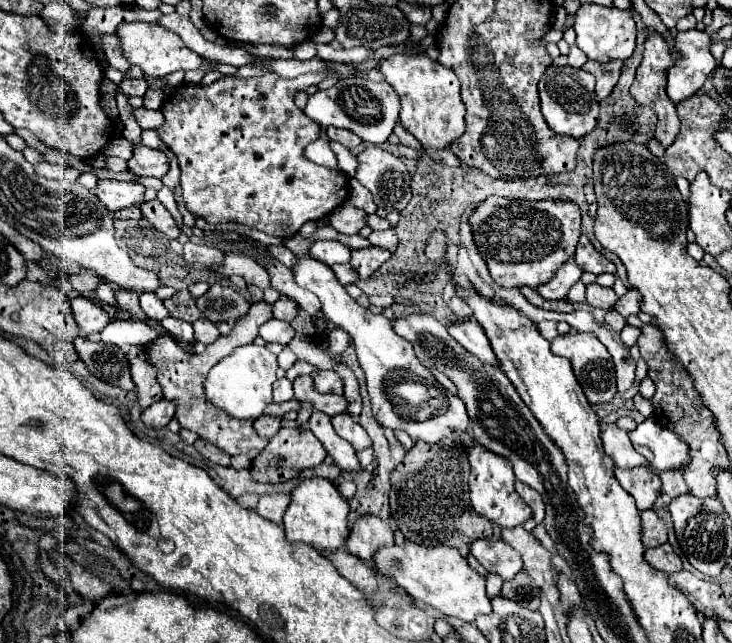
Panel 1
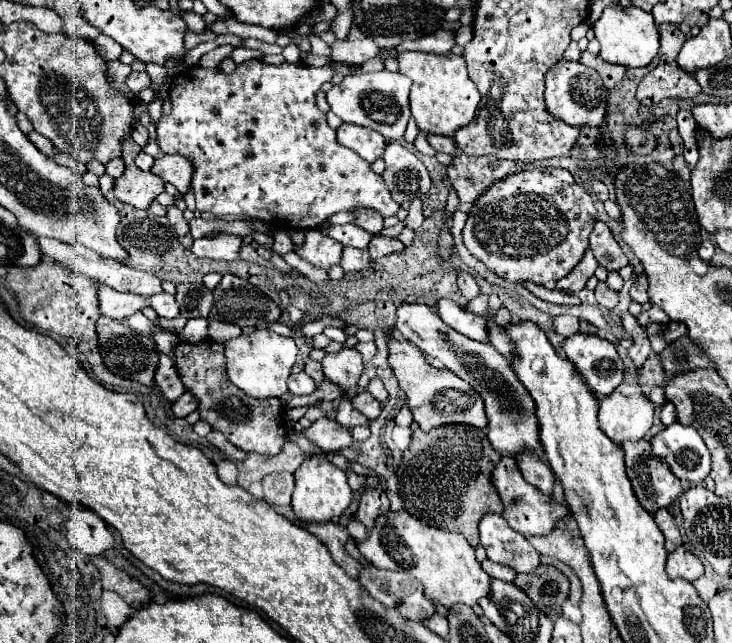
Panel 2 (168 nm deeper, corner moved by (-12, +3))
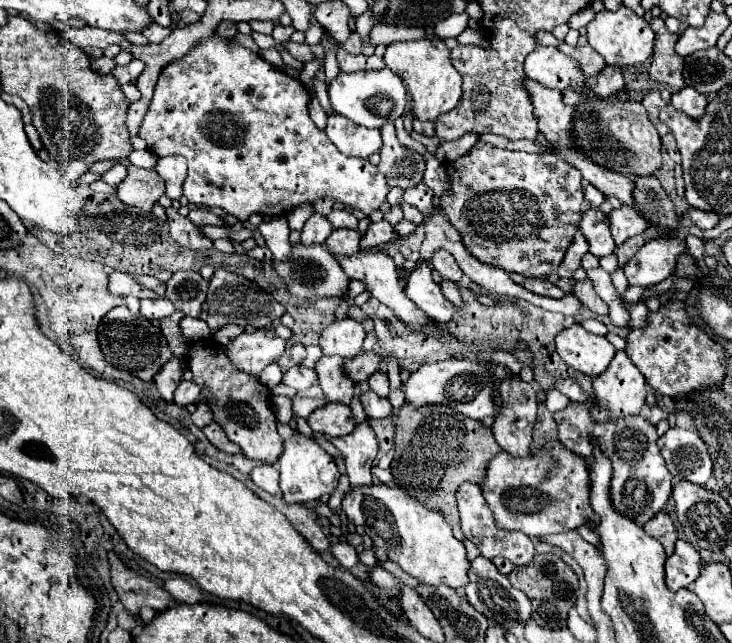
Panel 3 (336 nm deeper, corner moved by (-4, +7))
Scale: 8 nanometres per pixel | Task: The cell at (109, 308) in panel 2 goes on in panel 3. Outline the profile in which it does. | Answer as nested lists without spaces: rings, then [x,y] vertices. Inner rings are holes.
[[[112,272],[108,276],[108,292],[112,296],[120,296],[120,298],[126,298],[126,296],[136,296],[136,298],[156,298],[156,294],[144,286],[140,286],[138,282],[134,282],[134,278],[130,274],[124,274],[124,272]]]

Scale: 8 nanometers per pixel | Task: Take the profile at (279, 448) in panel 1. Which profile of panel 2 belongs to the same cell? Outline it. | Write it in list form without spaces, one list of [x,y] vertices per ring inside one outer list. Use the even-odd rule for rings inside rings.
[[[322,416],[320,420],[316,420],[308,430],[304,430],[304,434],[326,452],[342,450],[342,448],[346,448],[346,446],[350,446],[354,442],[350,430],[340,426],[330,416]]]

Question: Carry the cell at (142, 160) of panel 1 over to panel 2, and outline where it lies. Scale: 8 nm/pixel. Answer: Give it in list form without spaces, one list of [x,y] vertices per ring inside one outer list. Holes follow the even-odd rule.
[[[178,154],[172,156],[160,156],[156,158],[152,172],[156,176],[160,176],[164,182],[170,182],[176,186],[176,190],[184,196],[190,188],[190,180],[192,180],[192,164]]]

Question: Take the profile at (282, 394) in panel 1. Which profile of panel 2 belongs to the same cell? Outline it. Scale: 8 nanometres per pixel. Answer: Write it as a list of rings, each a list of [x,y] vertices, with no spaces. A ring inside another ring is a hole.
[[[298,372],[298,374],[290,374],[288,390],[292,394],[312,394],[316,390],[316,384],[306,372]]]

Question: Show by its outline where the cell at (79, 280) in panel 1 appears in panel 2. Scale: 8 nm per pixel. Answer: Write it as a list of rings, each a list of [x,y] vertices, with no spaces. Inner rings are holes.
[[[38,238],[40,242],[40,252],[42,254],[48,254],[52,256],[56,262],[64,264],[64,266],[72,266],[76,270],[80,270],[82,274],[90,276],[90,278],[96,278],[120,292],[132,292],[132,294],[140,294],[140,296],[154,296],[154,294],[160,294],[164,292],[162,290],[162,284],[160,284],[160,278],[154,276],[154,274],[148,274],[148,272],[142,272],[138,268],[132,268],[132,266],[126,266],[122,262],[116,262],[116,260],[110,260],[110,258],[102,258],[98,256],[94,250],[88,250],[86,246],[80,246],[80,244],[66,244],[66,242],[56,242],[52,238]]]

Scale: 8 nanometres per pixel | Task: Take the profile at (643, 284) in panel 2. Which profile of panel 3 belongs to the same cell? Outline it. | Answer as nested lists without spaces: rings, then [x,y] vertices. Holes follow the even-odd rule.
[[[654,238],[646,242],[624,266],[628,284],[642,288],[660,284],[672,272],[672,258],[682,252],[686,252],[686,246],[678,238]]]

